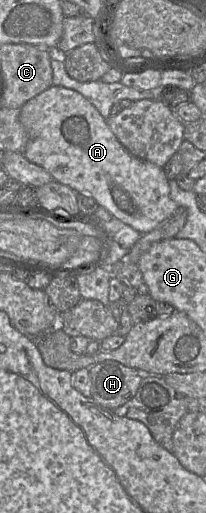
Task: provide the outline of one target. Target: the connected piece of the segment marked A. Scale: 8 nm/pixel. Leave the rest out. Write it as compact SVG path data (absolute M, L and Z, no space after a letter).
M51 85L20 108L19 119L28 135L23 155L30 162L44 168L53 180L71 187L76 192L91 195L96 203L107 209L114 218L131 226L140 234L152 231L178 209L179 206L170 196L169 180L163 167L132 155L110 130L106 119L79 92Z

